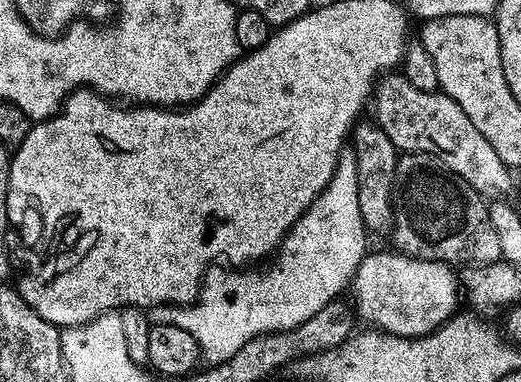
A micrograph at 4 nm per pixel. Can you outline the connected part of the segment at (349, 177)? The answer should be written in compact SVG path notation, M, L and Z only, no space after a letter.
M347 146L343 148L338 165L334 171L334 176L328 182L328 186L317 196L314 204L306 213L300 217L298 221L290 227L290 232L287 234L285 240L278 245L276 255L273 257L274 265L267 270L266 276L258 276L253 280L250 276L241 276L241 271L227 270L222 266L211 266L207 268L205 276L202 278L202 287L197 301L189 306L182 306L177 309L178 316L174 316L172 323L180 326L180 330L188 330L188 334L192 334L192 338L196 338L198 345L202 347L203 353L211 361L217 362L219 360L227 360L232 358L232 354L236 354L236 350L240 350L240 346L244 346L244 342L248 342L254 336L263 336L266 332L283 332L285 328L295 328L300 322L304 322L308 318L312 318L312 314L316 314L326 304L335 303L336 298L342 292L342 287L349 285L352 280L352 266L357 266L362 260L363 256L367 255L368 247L366 248L366 240L368 241L368 233L364 222L360 218L360 202L358 201L358 179L356 178L356 158L354 157L353 147Z

